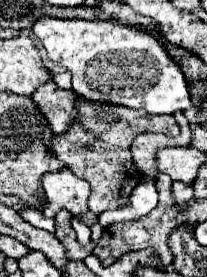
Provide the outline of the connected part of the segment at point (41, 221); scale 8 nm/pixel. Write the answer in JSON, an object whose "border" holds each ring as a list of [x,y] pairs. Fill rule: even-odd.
{"border":[[[27,209],[19,212],[21,217],[32,224],[33,226],[55,233],[55,220],[53,218],[46,218],[37,209]]]}

